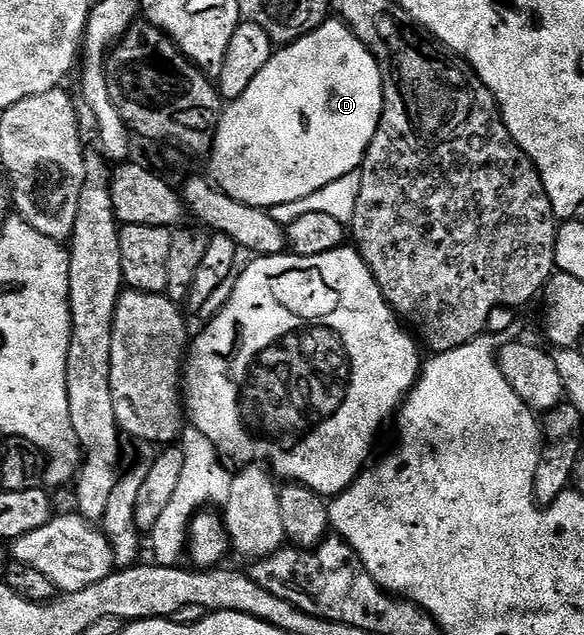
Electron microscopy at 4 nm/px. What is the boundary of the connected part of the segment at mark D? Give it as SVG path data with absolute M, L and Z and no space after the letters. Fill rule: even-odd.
M327 18L320 27L309 32L304 38L279 47L270 57L268 66L264 66L264 70L260 70L260 74L256 74L256 78L250 83L248 90L244 90L244 94L240 94L240 98L231 100L225 105L222 120L214 130L212 147L208 152L211 172L209 175L212 177L213 183L223 192L248 206L269 210L276 206L284 206L284 202L300 202L300 198L308 198L308 194L316 194L316 190L324 190L324 186L328 186L328 182L336 182L336 178L344 178L344 174L361 169L362 159L365 158L368 146L376 134L381 117L382 75L378 69L376 58L356 39L347 24L337 18Z

